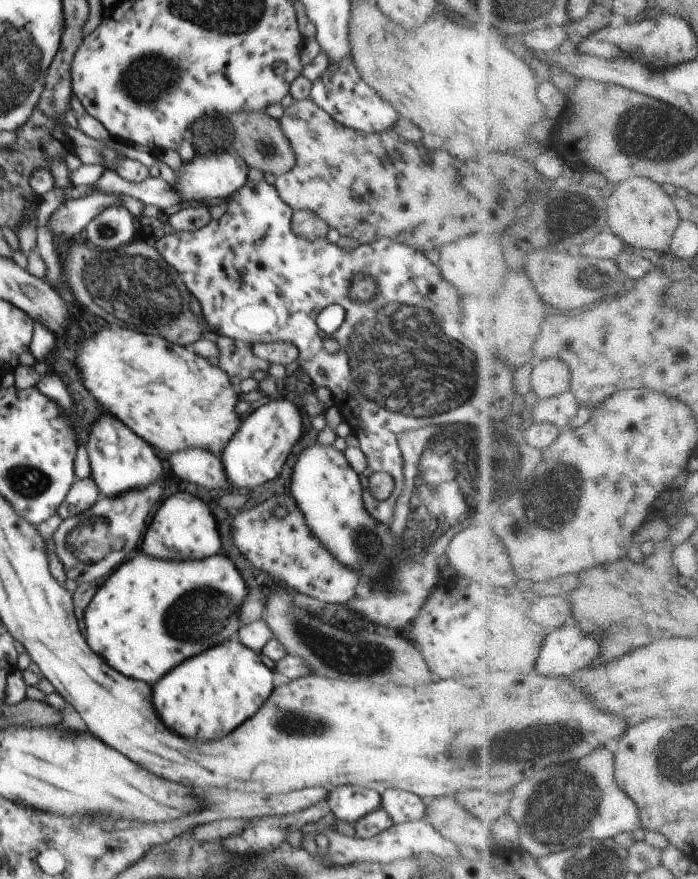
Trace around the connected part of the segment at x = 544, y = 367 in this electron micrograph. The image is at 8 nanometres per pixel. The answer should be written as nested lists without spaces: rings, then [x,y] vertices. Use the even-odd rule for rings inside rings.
[[[559,358],[539,361],[533,372],[533,387],[538,398],[549,399],[572,391],[572,369]]]

